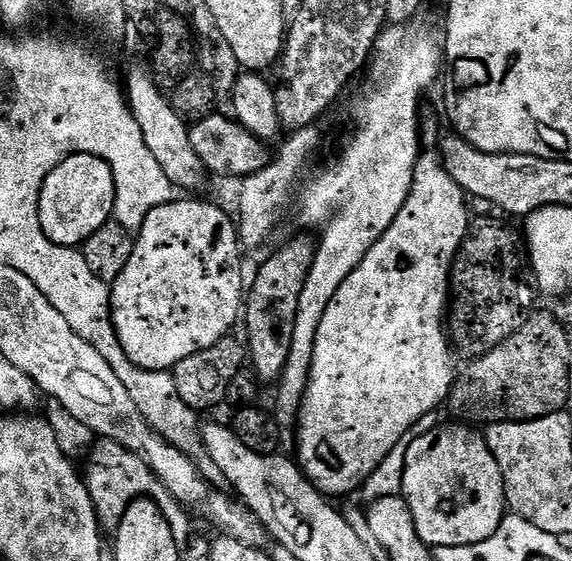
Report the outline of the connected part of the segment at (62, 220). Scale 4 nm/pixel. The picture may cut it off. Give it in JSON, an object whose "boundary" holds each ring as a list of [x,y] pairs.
{"boundary":[[[72,153],[63,163],[47,175],[47,179],[41,188],[41,194],[37,200],[37,214],[39,223],[43,227],[43,235],[51,239],[56,245],[68,245],[80,247],[85,244],[86,239],[95,235],[99,227],[103,227],[113,217],[113,200],[115,199],[115,179],[111,167],[103,159],[86,153]]]}

